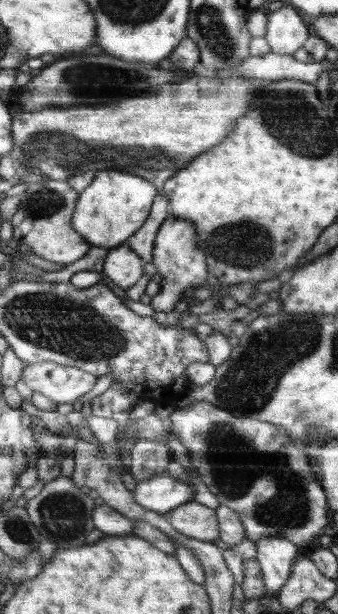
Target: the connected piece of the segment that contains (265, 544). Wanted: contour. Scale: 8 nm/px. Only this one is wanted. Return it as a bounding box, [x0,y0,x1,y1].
[256,536,301,596]

